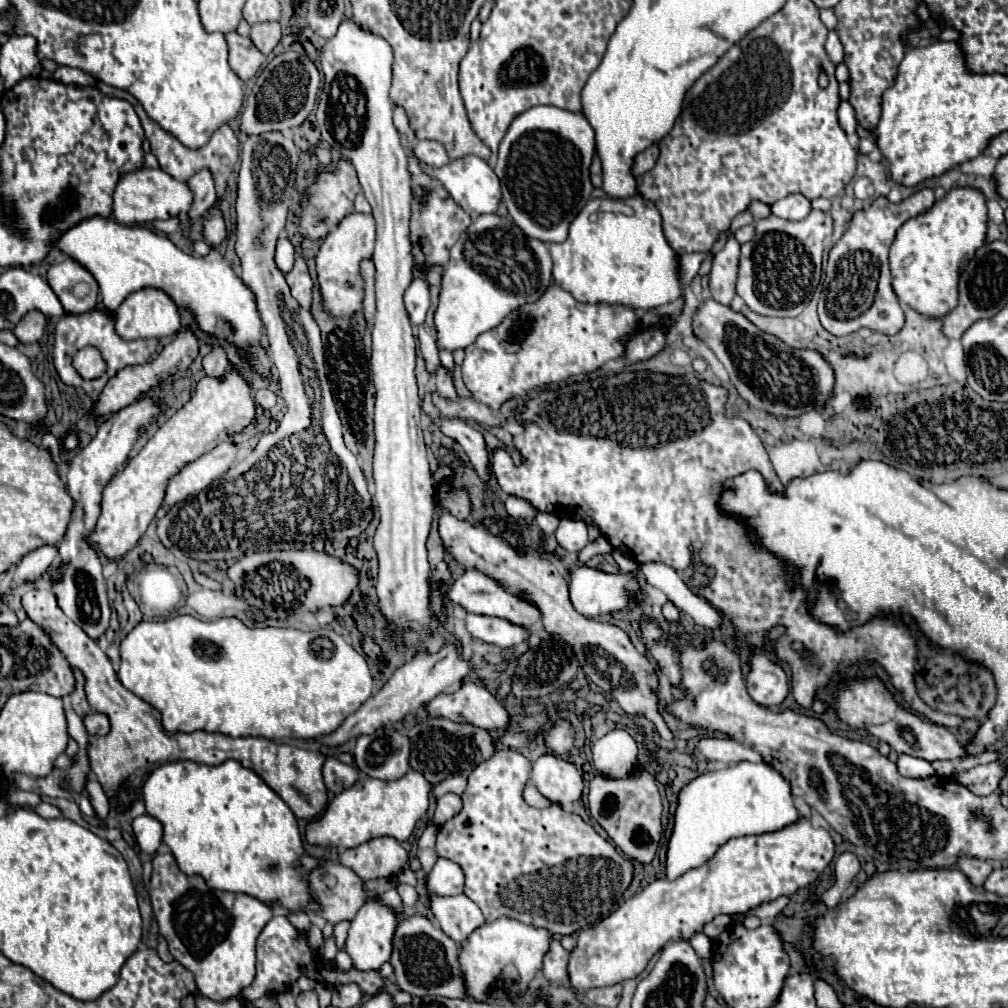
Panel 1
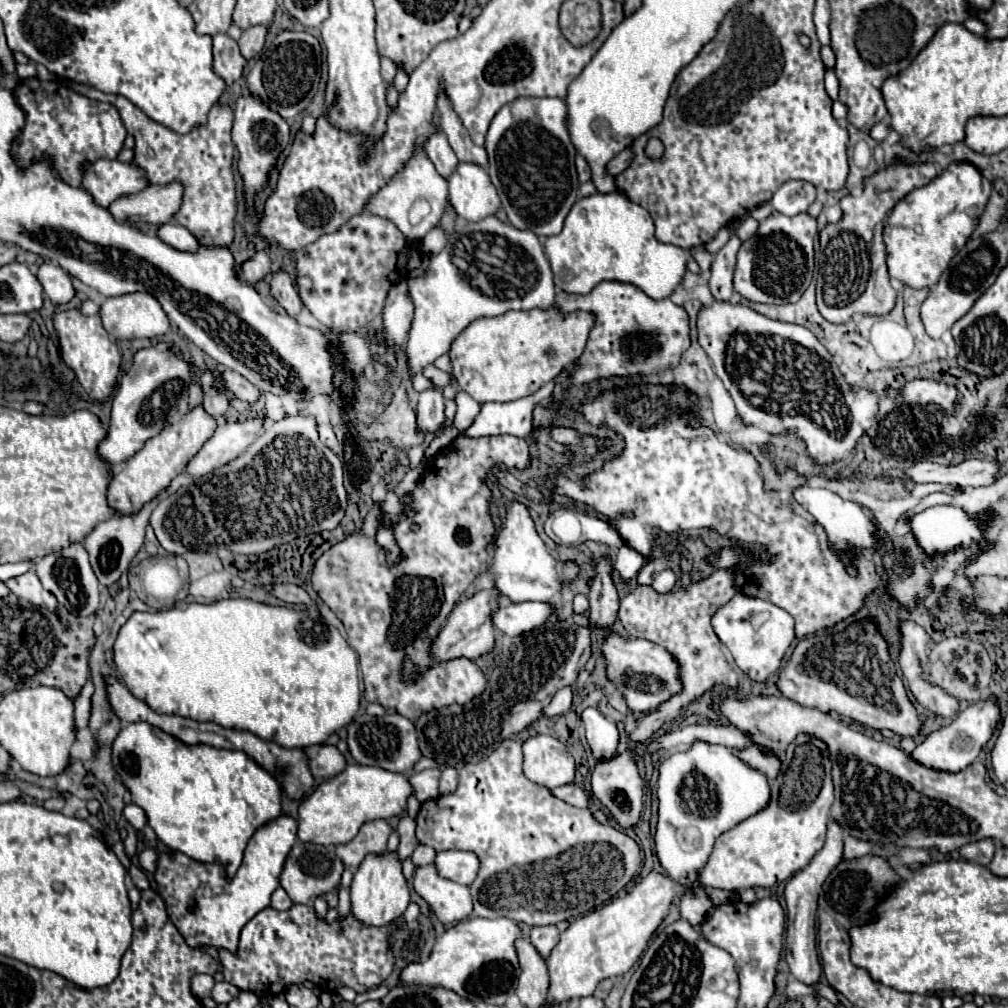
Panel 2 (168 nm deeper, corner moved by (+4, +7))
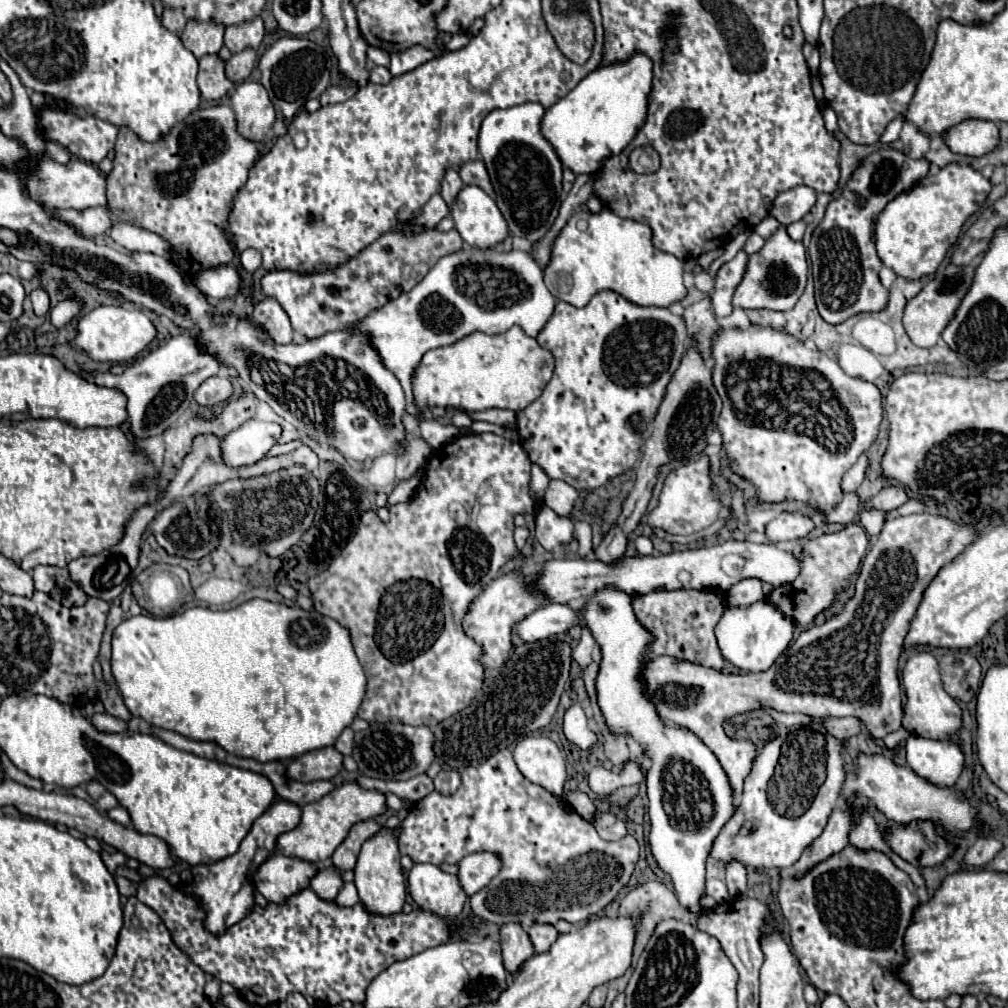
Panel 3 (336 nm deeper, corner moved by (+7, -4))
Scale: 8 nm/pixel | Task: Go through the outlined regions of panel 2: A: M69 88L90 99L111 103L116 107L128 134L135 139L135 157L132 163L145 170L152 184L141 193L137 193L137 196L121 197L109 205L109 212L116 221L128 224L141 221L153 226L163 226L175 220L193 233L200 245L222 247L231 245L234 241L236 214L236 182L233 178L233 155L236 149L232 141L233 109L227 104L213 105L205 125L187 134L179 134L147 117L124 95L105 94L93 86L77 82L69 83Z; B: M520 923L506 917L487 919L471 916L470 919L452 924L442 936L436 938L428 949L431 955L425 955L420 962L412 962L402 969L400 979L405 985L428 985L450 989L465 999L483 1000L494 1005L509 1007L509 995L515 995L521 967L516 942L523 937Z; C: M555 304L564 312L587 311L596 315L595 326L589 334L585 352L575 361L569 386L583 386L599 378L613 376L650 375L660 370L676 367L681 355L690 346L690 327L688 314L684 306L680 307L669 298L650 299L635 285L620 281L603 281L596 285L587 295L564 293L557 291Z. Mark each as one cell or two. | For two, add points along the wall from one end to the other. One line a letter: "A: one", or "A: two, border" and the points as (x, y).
A: two, border (152, 185), (164, 184), (170, 180), (178, 180), (184, 187), (182, 203), (174, 219)
B: one
C: one

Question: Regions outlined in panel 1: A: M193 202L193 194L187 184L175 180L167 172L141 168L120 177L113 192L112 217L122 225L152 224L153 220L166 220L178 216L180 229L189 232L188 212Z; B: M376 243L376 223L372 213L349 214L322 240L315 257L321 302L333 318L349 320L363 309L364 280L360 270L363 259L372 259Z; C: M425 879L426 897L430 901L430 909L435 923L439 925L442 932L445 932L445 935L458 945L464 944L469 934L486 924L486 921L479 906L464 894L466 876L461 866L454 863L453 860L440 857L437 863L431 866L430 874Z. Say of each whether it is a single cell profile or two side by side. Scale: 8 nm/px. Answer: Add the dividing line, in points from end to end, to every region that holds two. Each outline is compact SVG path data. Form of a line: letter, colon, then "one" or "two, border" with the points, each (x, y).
A: one
B: one
C: two, border (463, 893), (445, 895), (427, 895)

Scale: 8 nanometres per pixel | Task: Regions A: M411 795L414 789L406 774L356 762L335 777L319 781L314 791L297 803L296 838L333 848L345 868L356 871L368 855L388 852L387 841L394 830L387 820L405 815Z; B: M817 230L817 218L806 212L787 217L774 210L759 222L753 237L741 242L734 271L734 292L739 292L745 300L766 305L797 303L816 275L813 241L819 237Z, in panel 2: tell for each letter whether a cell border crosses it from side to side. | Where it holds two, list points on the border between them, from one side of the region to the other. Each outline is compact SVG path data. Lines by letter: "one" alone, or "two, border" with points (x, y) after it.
A: two, border (386, 820), (383, 818), (369, 820), (360, 827), (350, 840), (332, 847)
B: one

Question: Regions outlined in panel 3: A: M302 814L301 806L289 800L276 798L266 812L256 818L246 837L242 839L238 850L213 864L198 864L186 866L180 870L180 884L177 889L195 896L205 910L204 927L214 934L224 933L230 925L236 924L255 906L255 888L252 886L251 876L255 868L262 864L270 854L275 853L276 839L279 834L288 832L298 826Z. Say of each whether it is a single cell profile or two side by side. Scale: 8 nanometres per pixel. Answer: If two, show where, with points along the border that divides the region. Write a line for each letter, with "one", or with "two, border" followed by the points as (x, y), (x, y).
A: one

